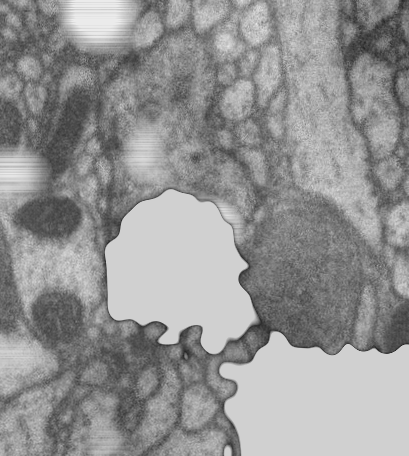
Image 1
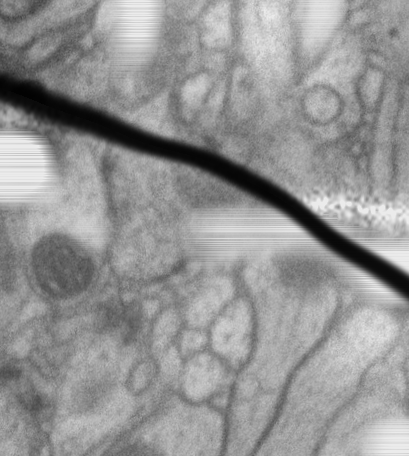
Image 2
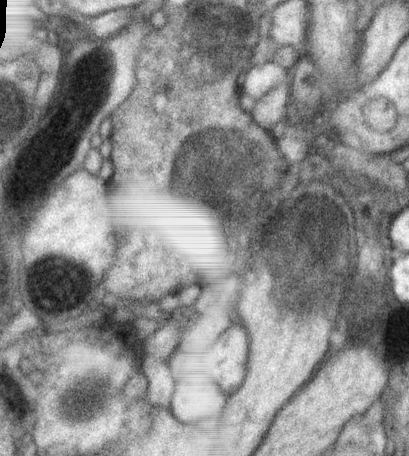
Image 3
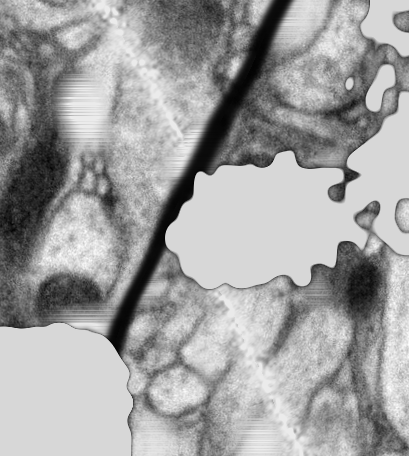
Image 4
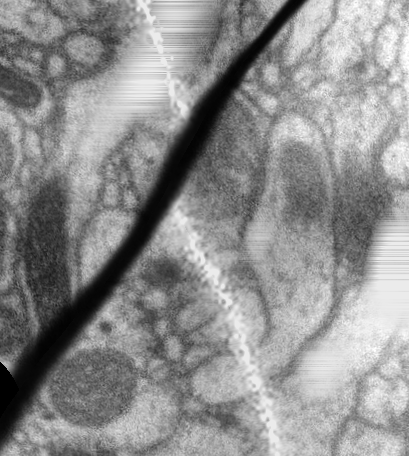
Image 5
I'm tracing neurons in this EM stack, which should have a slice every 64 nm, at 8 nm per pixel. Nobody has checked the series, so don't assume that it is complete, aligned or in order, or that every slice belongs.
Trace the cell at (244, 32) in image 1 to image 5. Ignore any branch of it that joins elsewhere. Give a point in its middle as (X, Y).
(273, 0)

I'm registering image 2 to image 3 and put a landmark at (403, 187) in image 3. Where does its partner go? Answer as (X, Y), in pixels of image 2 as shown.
(352, 175)

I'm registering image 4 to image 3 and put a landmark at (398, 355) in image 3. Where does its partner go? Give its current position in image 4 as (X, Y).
(361, 312)

